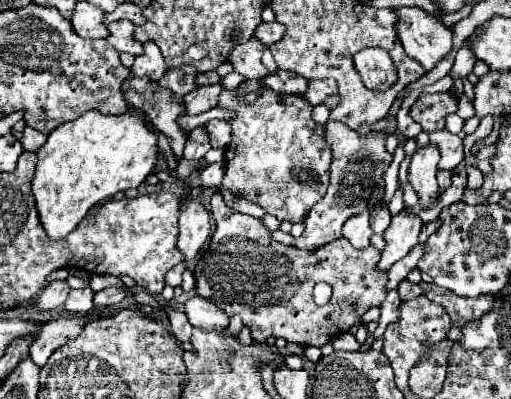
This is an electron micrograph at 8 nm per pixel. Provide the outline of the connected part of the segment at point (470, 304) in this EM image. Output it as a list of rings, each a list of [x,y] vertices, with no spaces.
[[[421,281],[419,285],[430,301],[442,305],[450,313],[452,326],[462,327],[466,321],[468,323],[474,319],[478,321],[484,313],[488,313],[492,309],[492,303],[494,303],[492,295],[468,299],[468,297],[460,297],[460,295],[446,291],[446,289],[432,283]]]

